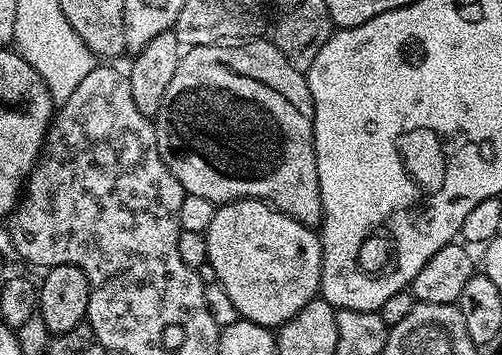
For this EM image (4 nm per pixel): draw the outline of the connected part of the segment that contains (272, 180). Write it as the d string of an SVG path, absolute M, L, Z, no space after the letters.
M248 39L242 43L224 43L222 45L192 45L186 50L173 75L173 83L169 83L169 91L165 91L165 99L159 112L153 118L157 147L165 167L173 171L177 183L181 183L184 194L201 195L201 199L209 199L215 206L226 205L236 199L262 199L275 208L288 213L303 225L318 226L323 220L323 204L321 203L321 187L317 179L317 159L315 158L315 104L307 86L306 76L298 73L281 55L281 51L270 41L264 39Z

